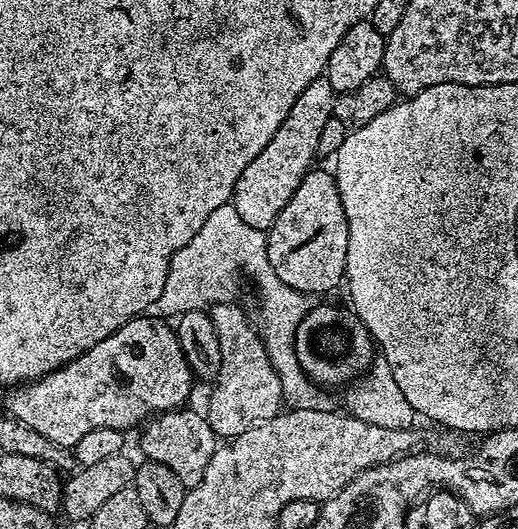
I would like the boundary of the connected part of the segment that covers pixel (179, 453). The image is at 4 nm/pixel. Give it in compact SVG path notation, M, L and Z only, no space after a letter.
M181 407L171 413L161 413L151 418L143 426L142 432L144 434L140 437L140 449L147 460L170 467L170 471L174 471L174 475L182 479L185 490L202 483L202 475L206 475L206 467L218 447L212 422L205 414L203 417L202 414L195 413L192 407Z

